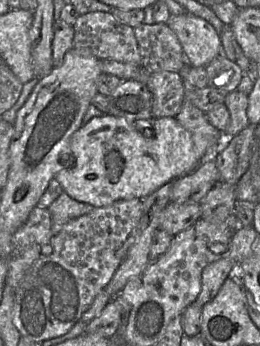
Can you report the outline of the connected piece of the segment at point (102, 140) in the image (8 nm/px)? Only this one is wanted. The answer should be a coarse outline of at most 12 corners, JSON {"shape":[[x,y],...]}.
{"shape":[[104,114],[54,178],[105,207],[192,172],[215,137]]}

